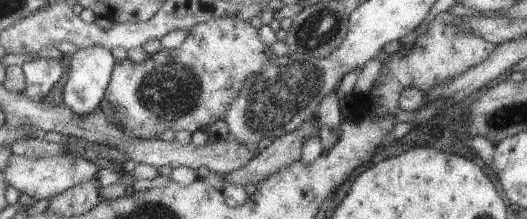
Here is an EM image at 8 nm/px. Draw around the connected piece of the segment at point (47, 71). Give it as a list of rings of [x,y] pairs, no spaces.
[[[34,57],[21,67],[24,72],[23,94],[32,101],[47,100],[47,92],[63,74],[61,61],[56,59]]]

